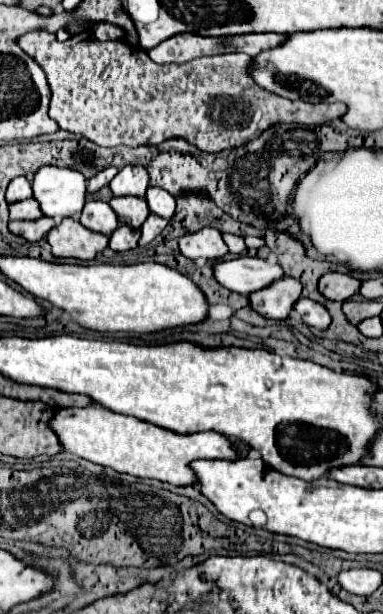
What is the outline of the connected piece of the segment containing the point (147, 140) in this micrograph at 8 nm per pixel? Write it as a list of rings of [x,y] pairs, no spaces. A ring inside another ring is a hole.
[[[35,29],[17,39],[17,45],[33,57],[39,67],[47,75],[47,83],[51,87],[51,107],[49,117],[59,123],[61,129],[77,133],[99,147],[139,147],[139,145],[159,145],[165,139],[181,137],[201,151],[215,153],[223,149],[233,149],[255,139],[261,131],[275,123],[299,123],[299,125],[321,125],[333,119],[339,119],[345,113],[343,103],[303,103],[283,99],[279,95],[267,93],[253,83],[253,79],[245,73],[249,55],[243,53],[227,53],[213,57],[199,57],[191,63],[169,63],[159,65],[147,59],[147,53],[127,43],[125,39],[115,41],[99,41],[93,33],[85,31],[69,37],[65,43],[59,43],[57,37],[45,29]]]

